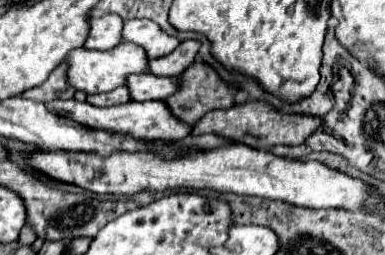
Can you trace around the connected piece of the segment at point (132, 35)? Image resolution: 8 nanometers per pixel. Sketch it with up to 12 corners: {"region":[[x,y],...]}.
{"region":[[150,19],[124,21],[122,39],[148,59],[168,55],[180,43]]}

